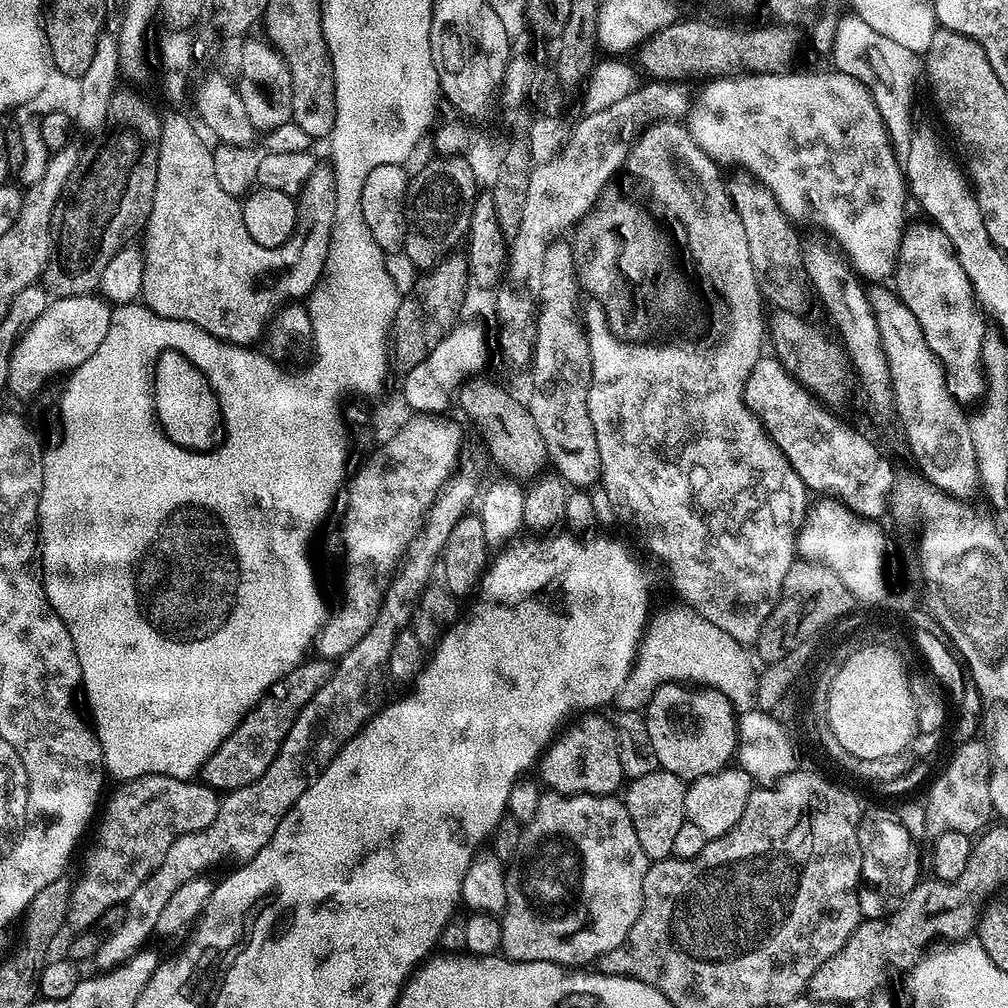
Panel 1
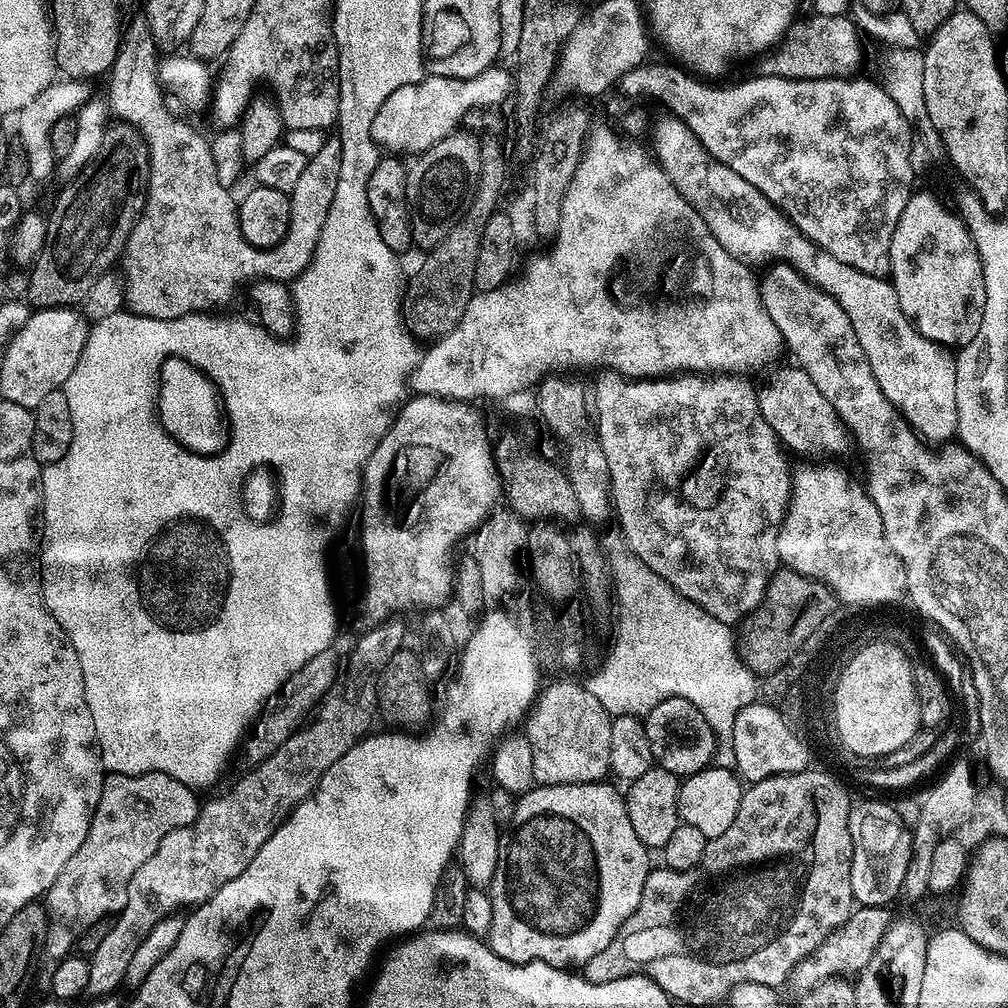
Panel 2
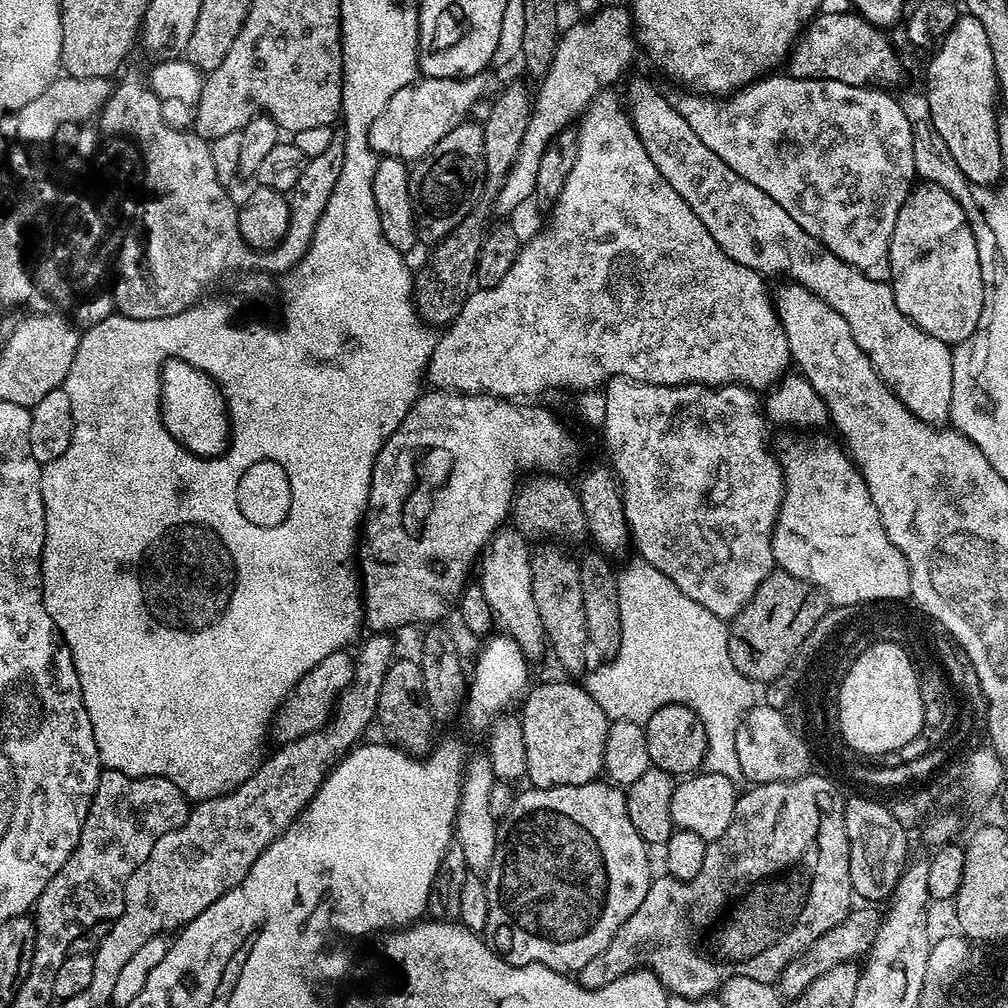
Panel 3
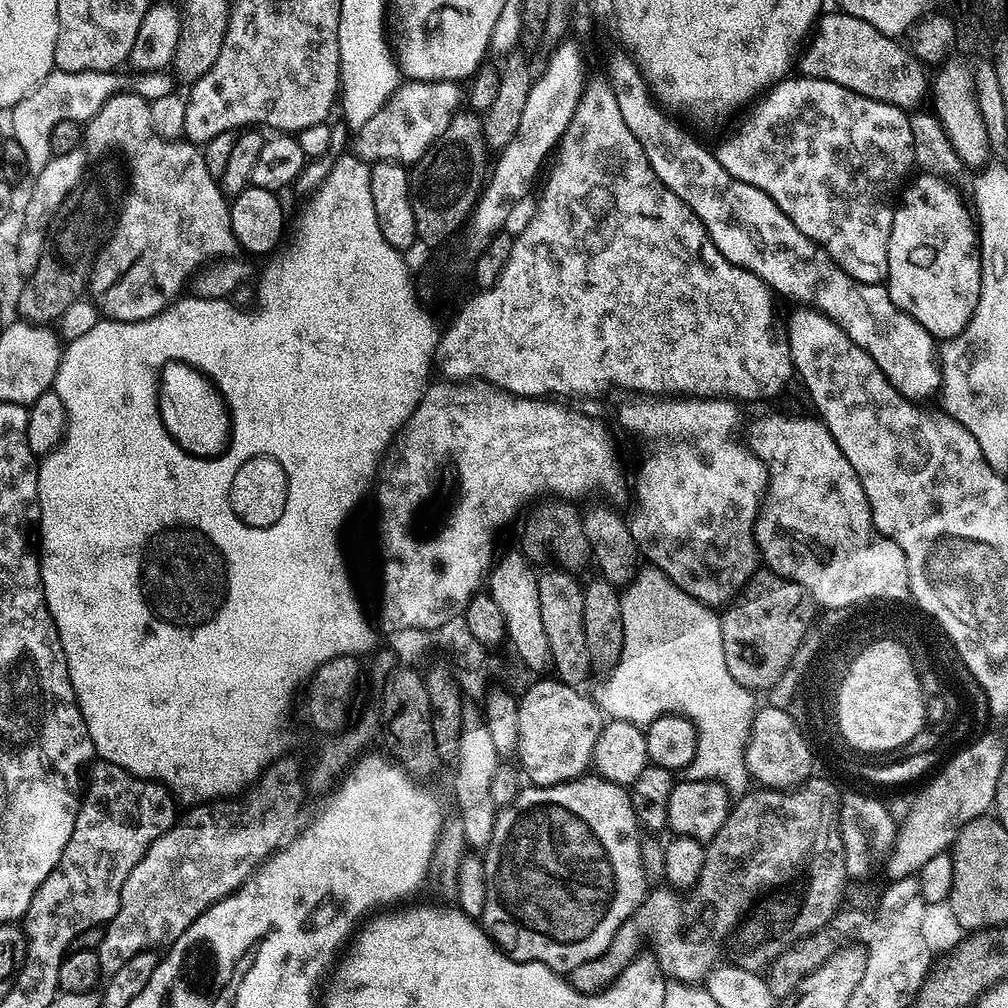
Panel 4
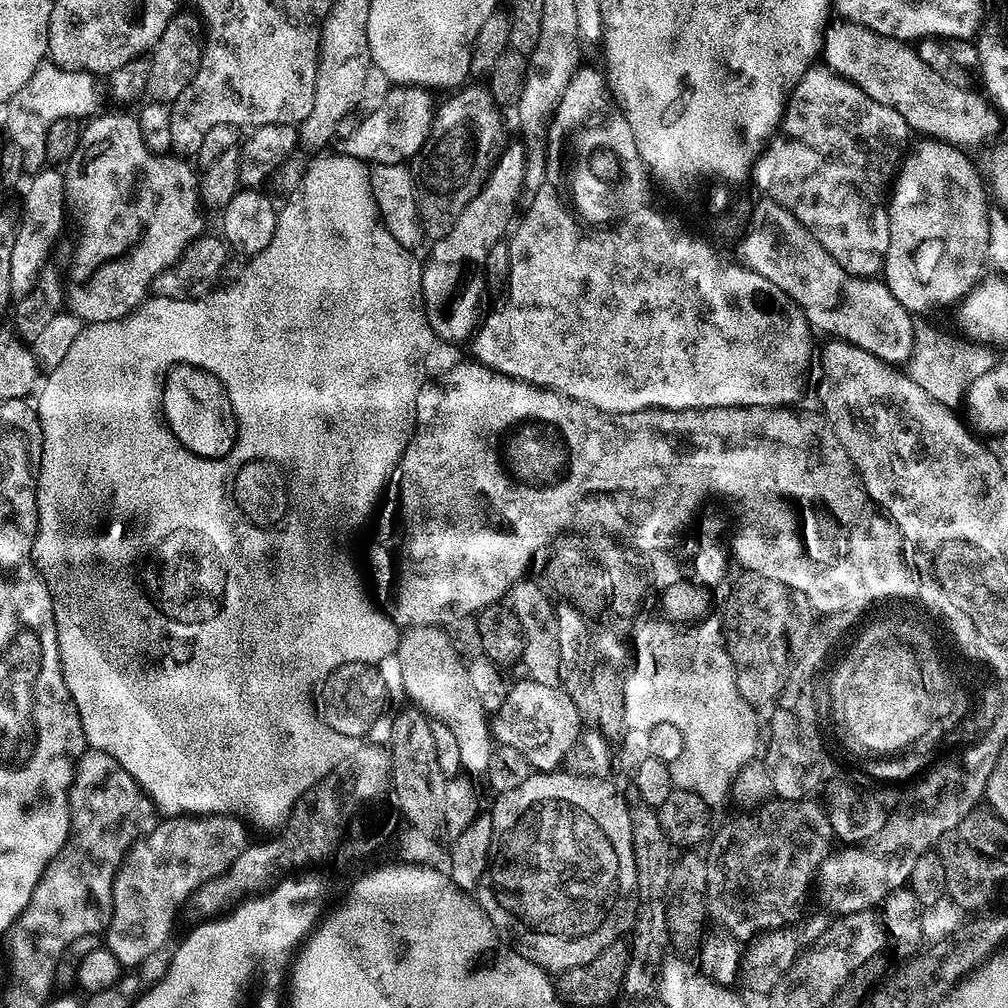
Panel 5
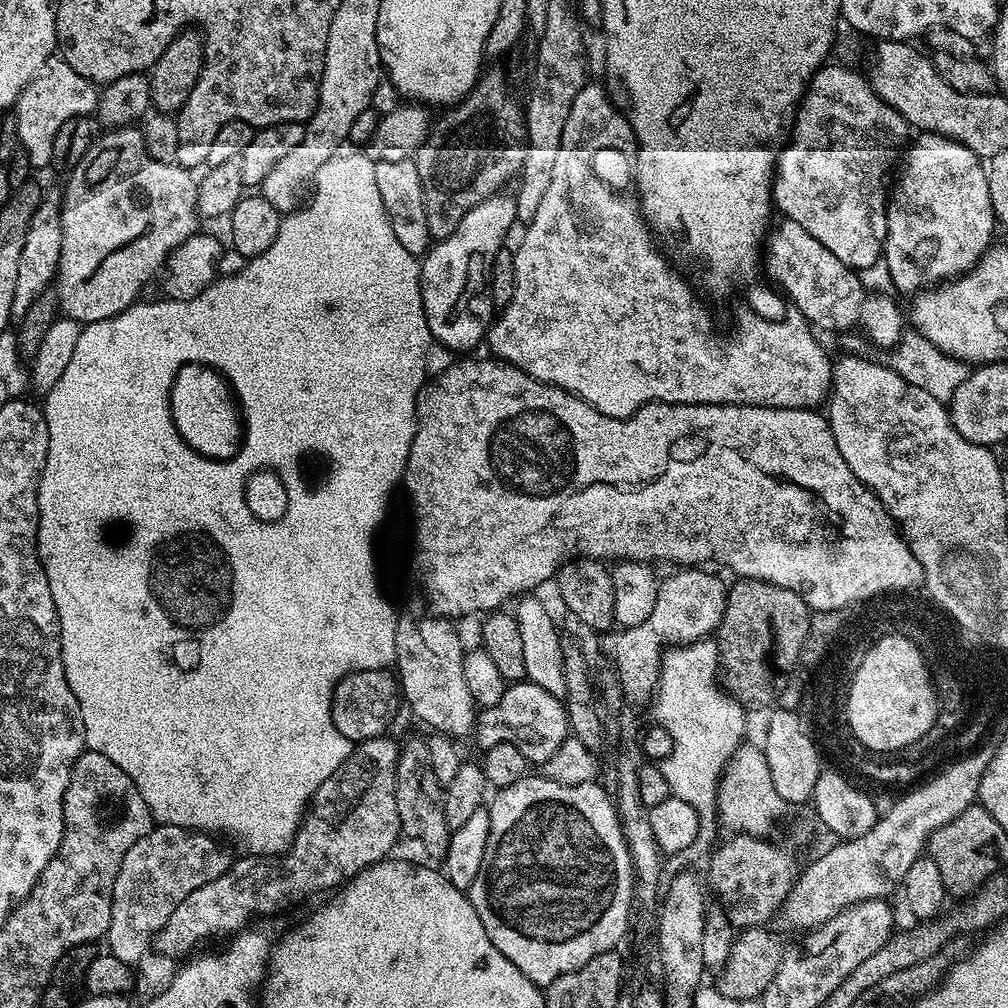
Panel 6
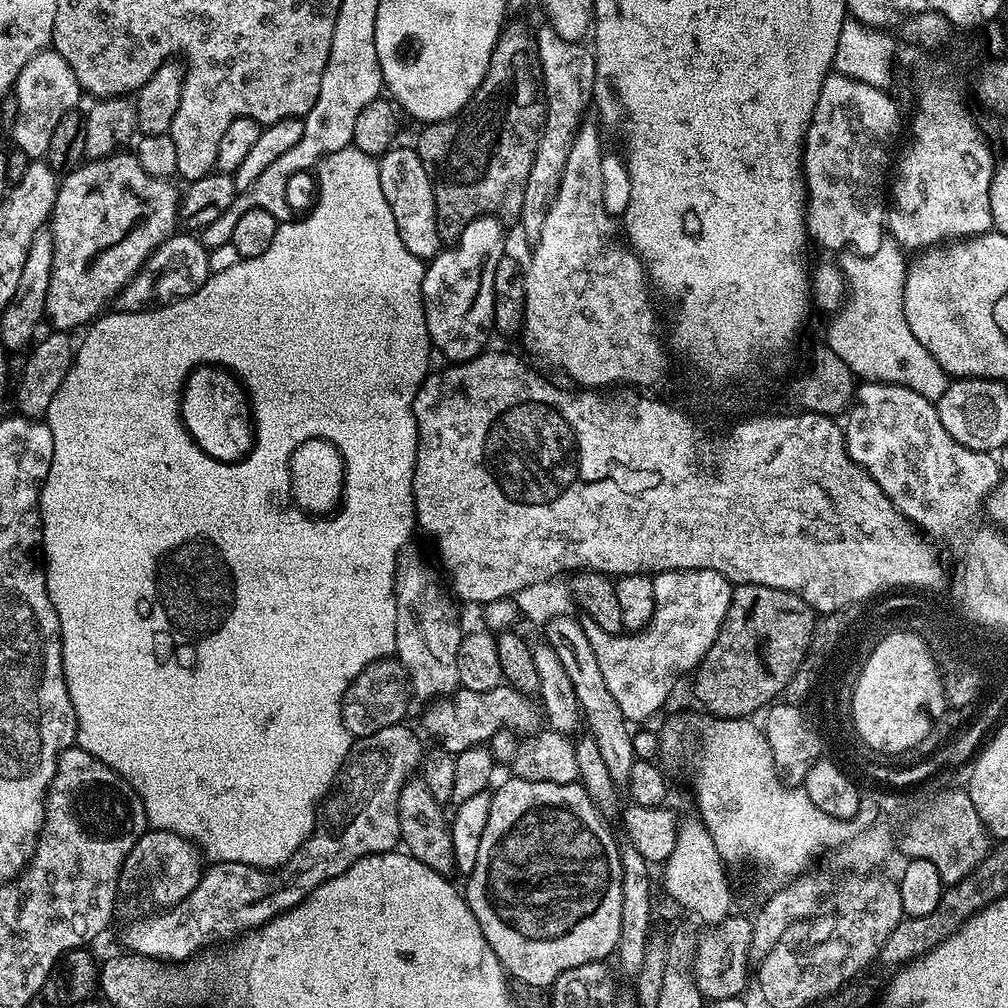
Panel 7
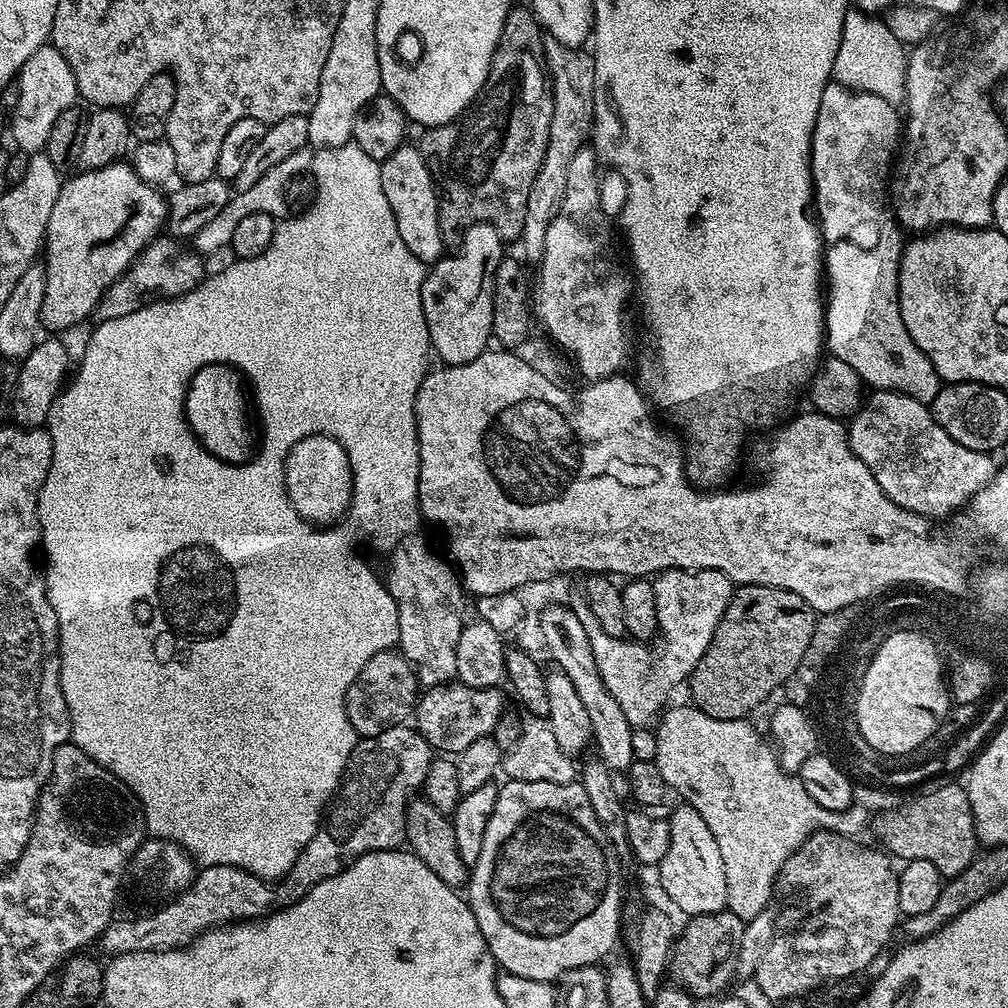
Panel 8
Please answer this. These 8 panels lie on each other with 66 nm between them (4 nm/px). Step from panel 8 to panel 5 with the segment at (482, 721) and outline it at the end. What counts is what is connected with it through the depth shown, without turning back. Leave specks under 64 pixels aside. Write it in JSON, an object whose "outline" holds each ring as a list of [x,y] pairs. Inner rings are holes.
{"outline":[[[527,678],[509,687],[506,702],[495,713],[492,726],[495,739],[505,748],[518,750],[518,754],[526,758],[529,769],[537,773],[557,771],[582,740],[578,709],[563,688]]]}

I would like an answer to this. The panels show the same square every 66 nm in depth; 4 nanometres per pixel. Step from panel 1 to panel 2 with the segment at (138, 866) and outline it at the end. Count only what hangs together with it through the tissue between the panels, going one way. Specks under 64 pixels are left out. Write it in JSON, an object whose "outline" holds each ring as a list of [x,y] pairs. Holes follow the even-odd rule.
{"outline":[[[147,772],[137,776],[109,775],[104,781],[102,798],[98,798],[98,806],[92,809],[90,830],[86,830],[86,839],[82,846],[74,850],[70,862],[62,866],[62,874],[54,878],[46,893],[46,907],[48,909],[48,934],[44,943],[44,952],[47,955],[63,958],[73,951],[80,935],[94,922],[105,918],[115,917],[126,906],[126,894],[130,880],[146,862],[154,850],[158,850],[158,842],[170,834],[175,828],[190,826],[198,818],[202,804],[196,801],[197,793],[186,787],[178,778],[170,778],[170,774],[161,772]]]}

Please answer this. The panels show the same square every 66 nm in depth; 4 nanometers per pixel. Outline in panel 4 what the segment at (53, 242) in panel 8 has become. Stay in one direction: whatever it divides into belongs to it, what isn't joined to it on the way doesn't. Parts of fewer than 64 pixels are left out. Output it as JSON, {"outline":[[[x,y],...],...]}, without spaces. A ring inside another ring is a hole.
{"outline":[[[132,91],[112,96],[102,110],[87,121],[82,132],[82,147],[88,154],[136,152],[128,160],[128,193],[124,196],[124,205],[118,208],[114,227],[106,243],[96,253],[92,273],[88,275],[87,295],[110,320],[134,322],[156,316],[185,291],[186,278],[191,277],[206,258],[221,257],[237,247],[230,222],[229,197],[220,188],[217,177],[206,170],[203,151],[187,139],[166,140],[158,135],[151,125],[149,101]]]}

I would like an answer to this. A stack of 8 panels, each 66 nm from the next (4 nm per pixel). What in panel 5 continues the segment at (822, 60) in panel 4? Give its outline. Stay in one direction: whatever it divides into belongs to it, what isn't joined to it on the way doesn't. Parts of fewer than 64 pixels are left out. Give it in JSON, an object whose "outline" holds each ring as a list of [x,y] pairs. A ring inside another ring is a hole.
{"outline":[[[836,18],[824,30],[822,60],[844,80],[870,94],[874,102],[898,110],[913,133],[925,132],[925,137],[955,144],[961,150],[973,150],[987,140],[997,139],[996,131],[1002,123],[997,109],[979,91],[967,92],[951,84],[945,73],[930,70],[911,43],[886,38],[866,26]]]}

